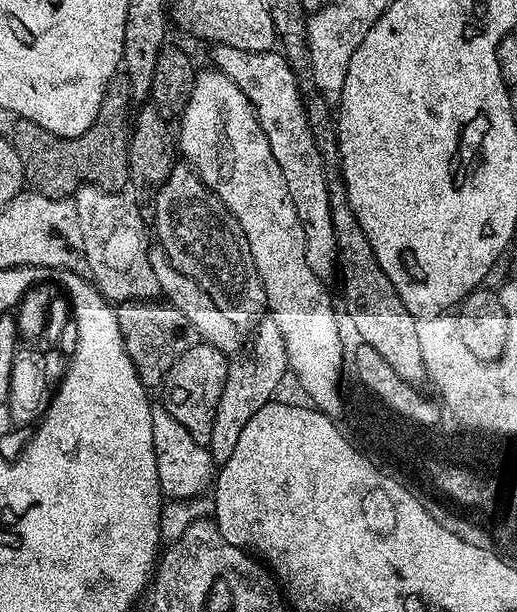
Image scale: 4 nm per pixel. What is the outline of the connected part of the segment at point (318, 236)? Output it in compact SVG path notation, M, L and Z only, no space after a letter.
M215 44L212 51L214 51L213 67L228 78L232 78L236 86L240 86L240 90L249 98L254 112L258 115L258 121L272 150L272 158L276 158L276 166L280 166L280 174L284 176L290 201L300 218L300 226L304 232L304 258L308 262L308 270L318 280L326 282L329 276L335 275L338 258L326 186L328 170L324 165L322 153L318 151L312 130L308 126L304 92L298 89L298 76L294 73L297 71L278 50L249 52Z

